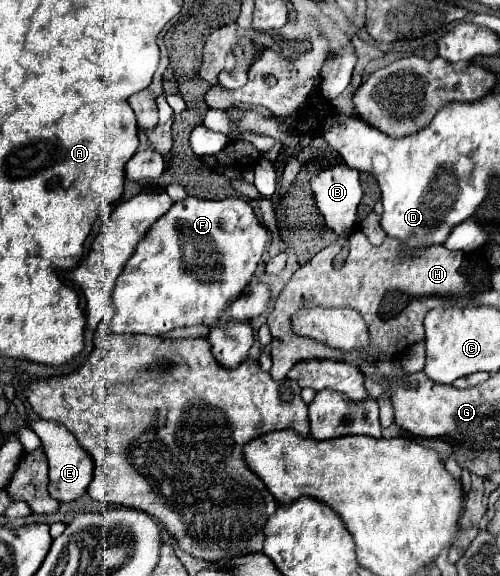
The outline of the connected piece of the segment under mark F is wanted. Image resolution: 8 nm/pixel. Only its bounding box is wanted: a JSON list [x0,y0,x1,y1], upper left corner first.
[111,196,271,334]

